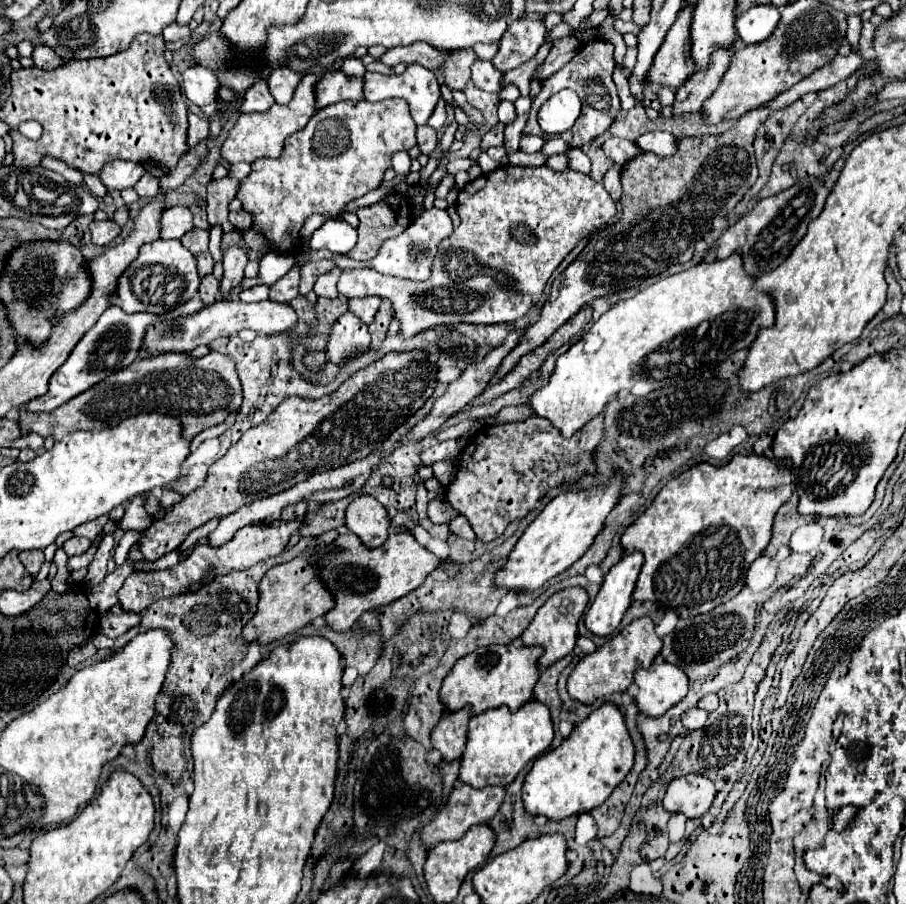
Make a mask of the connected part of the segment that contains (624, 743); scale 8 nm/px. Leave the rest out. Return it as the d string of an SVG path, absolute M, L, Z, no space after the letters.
M604 703L588 715L560 747L538 757L524 779L522 803L530 815L544 815L562 821L572 815L588 813L602 805L634 763L634 745L626 731L624 717L616 705Z

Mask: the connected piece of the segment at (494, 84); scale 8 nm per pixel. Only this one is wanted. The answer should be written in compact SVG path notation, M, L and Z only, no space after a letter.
M474 61L472 65L472 83L488 93L498 93L500 91L500 79L502 73L498 69L494 69L494 65L490 61Z

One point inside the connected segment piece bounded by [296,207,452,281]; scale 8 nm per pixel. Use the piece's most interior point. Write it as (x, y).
(410, 255)

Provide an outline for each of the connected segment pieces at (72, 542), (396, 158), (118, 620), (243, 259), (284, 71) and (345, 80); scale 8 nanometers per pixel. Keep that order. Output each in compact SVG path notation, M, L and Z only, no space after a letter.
M74 535L72 539L68 539L68 541L62 545L62 549L66 551L68 557L80 555L80 553L84 553L88 547L90 547L90 541L84 539L84 537L76 537L76 535Z
M400 151L400 153L394 153L392 155L392 167L396 171L398 177L404 177L410 173L410 155L406 151Z
M110 611L104 613L100 617L100 631L112 639L120 637L122 633L126 633L128 629L132 629L134 625L140 623L140 615L138 613L120 613L120 615L112 615Z
M230 247L224 253L224 277L220 281L222 299L228 299L232 289L240 287L240 283L244 279L246 263L248 263L248 257L246 257L246 253L240 247Z
M286 65L272 69L272 73L268 75L268 87L276 103L288 103L294 95L298 81L300 81L300 75Z
M326 71L316 85L316 109L338 101L362 101L362 79L348 77L342 71Z

